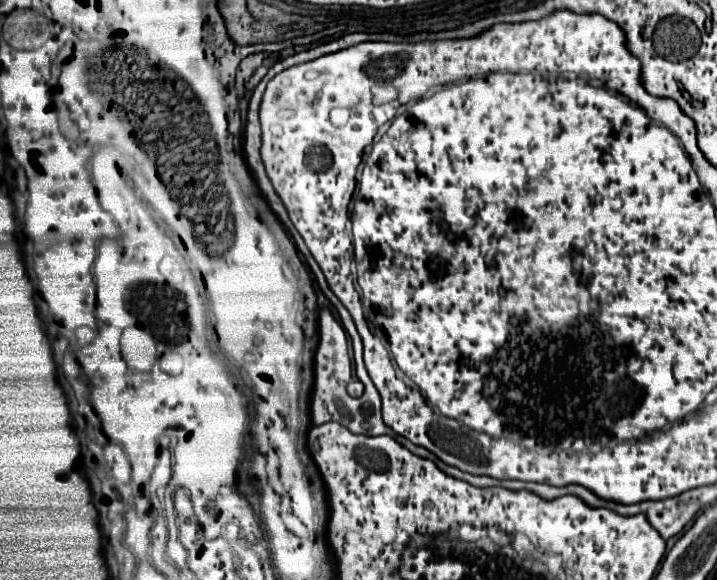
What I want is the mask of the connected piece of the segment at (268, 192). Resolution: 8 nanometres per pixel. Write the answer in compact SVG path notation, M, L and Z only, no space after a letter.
M266 74L266 76L262 78L262 82L256 86L256 90L254 90L252 98L250 98L248 120L246 120L246 128L244 128L244 154L246 154L246 164L248 164L248 168L250 168L250 172L252 172L254 180L256 180L256 184L258 184L258 188L260 188L260 194L266 198L266 202L268 202L268 206L274 210L274 214L282 220L285 229L292 234L292 239L295 242L295 245L298 246L298 250L304 254L304 258L306 258L310 270L314 272L314 278L316 278L318 286L320 286L320 288L328 288L322 270L318 268L316 260L314 260L312 254L308 252L308 248L306 248L304 240L302 240L302 236L298 234L298 230L296 230L294 224L290 222L290 218L288 218L288 214L286 214L286 208L284 208L282 200L278 198L278 194L274 192L274 188L272 188L272 184L270 184L266 172L264 172L264 164L262 164L262 160L260 160L260 124L258 124L258 106L260 106L260 100L262 100L262 94L264 94L264 88L266 88L268 80L270 80L270 76Z

